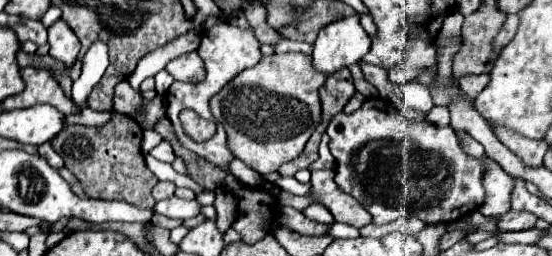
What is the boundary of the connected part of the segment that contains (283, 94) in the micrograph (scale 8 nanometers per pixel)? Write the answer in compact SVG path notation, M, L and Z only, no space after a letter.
M273 53L269 57L263 57L259 65L239 73L235 81L231 81L223 91L219 91L211 99L213 117L225 123L223 127L227 133L229 151L257 173L273 173L283 163L297 159L305 143L309 141L311 133L315 131L315 127L321 123L319 87L323 85L325 77L327 75L315 71L311 63L311 55L305 53L281 53L281 55Z

